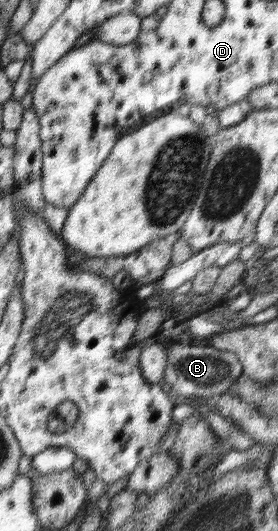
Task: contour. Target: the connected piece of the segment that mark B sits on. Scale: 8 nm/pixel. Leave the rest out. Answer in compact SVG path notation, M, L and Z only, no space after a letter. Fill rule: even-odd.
M180 340L172 342L167 348L167 366L163 380L171 390L181 396L197 396L211 398L219 396L231 389L243 374L243 366L233 352L219 350L211 346L182 345Z

